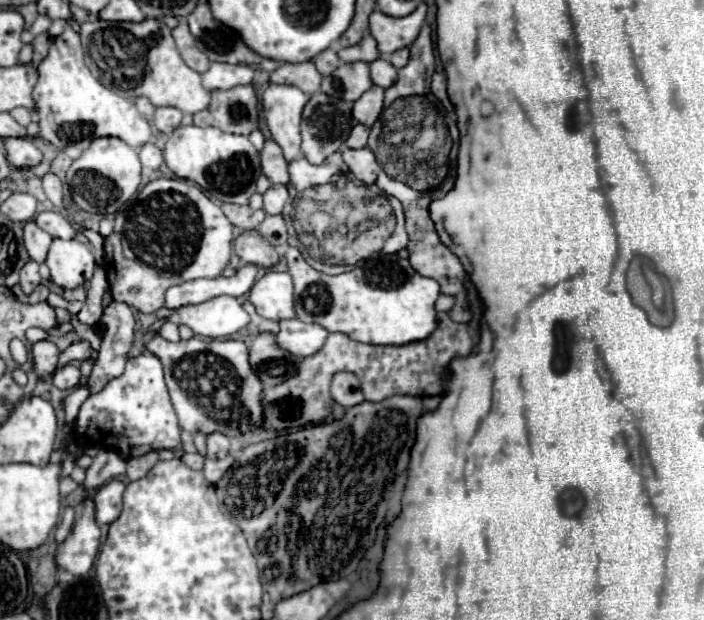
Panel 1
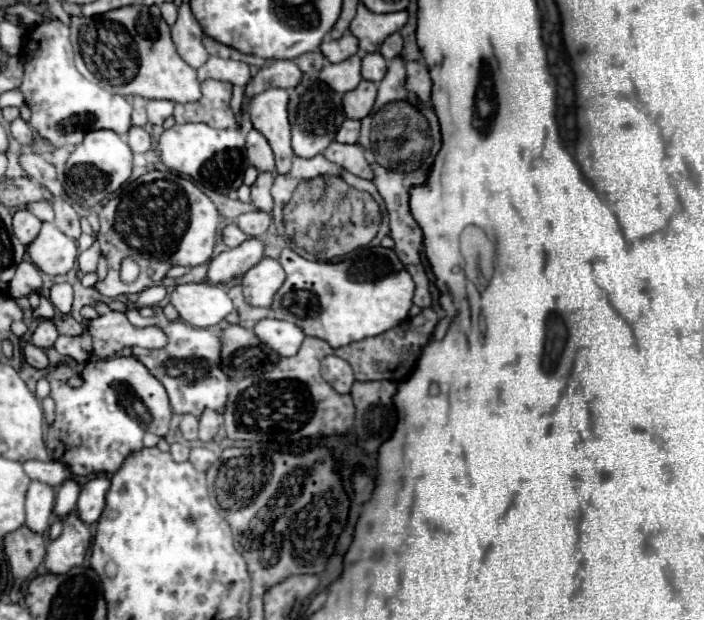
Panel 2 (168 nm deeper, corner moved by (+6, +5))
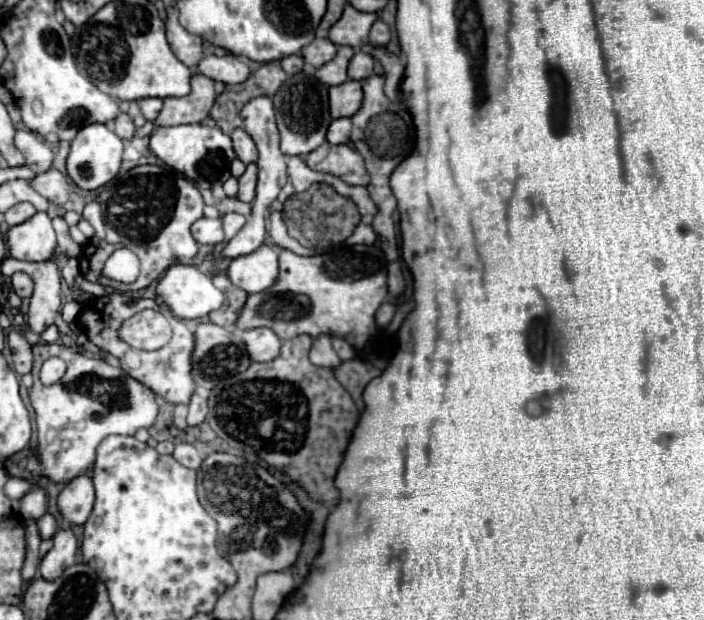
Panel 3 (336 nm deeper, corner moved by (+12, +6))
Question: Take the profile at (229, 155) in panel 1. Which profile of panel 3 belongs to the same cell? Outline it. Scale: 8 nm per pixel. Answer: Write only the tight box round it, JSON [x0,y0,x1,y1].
[150,123,236,187]

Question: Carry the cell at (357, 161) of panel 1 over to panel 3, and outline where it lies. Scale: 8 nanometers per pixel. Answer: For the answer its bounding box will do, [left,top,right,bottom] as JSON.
[306,145,370,185]

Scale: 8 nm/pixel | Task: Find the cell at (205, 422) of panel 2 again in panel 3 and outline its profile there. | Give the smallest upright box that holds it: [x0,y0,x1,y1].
[186,393,208,427]

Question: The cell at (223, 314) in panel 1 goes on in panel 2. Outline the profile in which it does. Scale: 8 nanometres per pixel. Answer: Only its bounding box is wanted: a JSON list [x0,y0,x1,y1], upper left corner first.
[170,282,234,328]

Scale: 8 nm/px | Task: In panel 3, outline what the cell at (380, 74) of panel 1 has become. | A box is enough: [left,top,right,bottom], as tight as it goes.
[348,51,374,81]

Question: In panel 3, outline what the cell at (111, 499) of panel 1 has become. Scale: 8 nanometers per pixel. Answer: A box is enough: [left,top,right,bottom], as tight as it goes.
[58,475,94,525]

